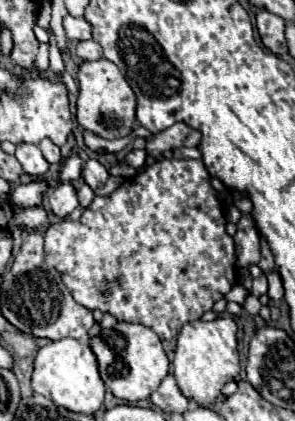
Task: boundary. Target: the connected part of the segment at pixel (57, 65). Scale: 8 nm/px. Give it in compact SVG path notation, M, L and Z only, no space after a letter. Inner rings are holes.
M50 32L50 68L60 76L62 68L64 68L64 62L62 62L62 54L58 50L58 44L56 44L56 38L54 34Z

